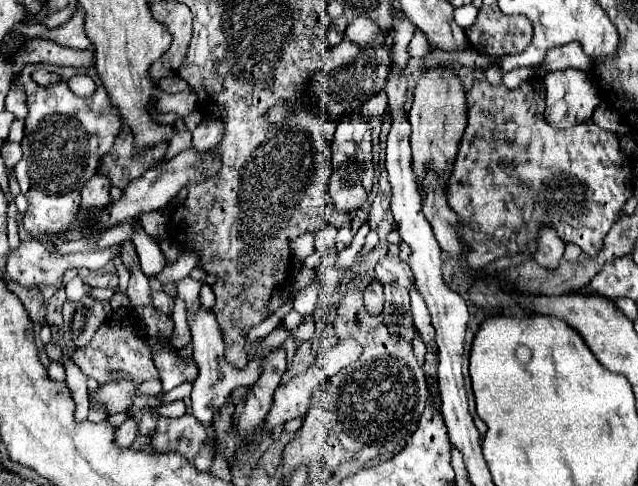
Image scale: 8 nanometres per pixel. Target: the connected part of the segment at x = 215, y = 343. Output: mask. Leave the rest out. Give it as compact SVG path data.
M189 277L177 281L177 297L185 299L187 303L187 315L189 315L189 327L191 327L191 335L193 335L193 357L195 357L195 363L199 367L199 375L193 383L193 391L191 391L191 409L193 409L193 415L203 423L203 425L209 425L211 423L211 417L215 415L215 411L227 401L227 397L231 395L233 389L237 387L245 387L251 383L255 385L259 375L253 373L251 369L235 369L231 367L227 361L225 361L224 350L225 345L223 343L223 337L215 317L211 311L201 311L197 307L197 297L199 297L199 289L201 289L201 283L199 281L193 281Z

